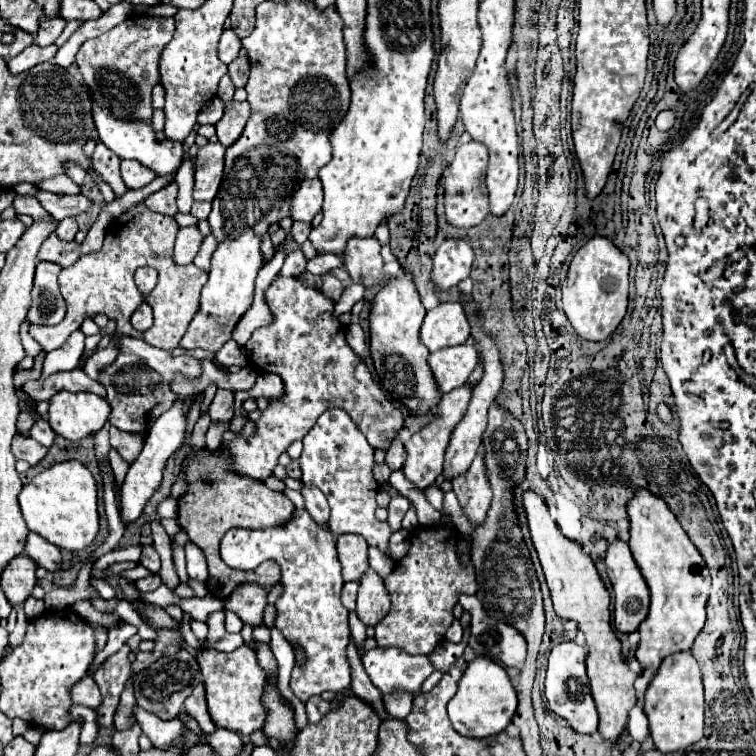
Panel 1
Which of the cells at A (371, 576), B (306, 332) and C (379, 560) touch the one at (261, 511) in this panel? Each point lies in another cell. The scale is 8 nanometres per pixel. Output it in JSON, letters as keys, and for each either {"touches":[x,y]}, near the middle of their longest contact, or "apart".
{"A":"apart","B":{"touches":[237,473]},"C":"apart"}

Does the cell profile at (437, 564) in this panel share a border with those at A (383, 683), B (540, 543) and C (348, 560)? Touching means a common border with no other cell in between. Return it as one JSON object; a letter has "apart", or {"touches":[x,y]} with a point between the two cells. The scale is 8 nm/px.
{"A":{"touches":[403,650]},"B":"apart","C":"apart"}

